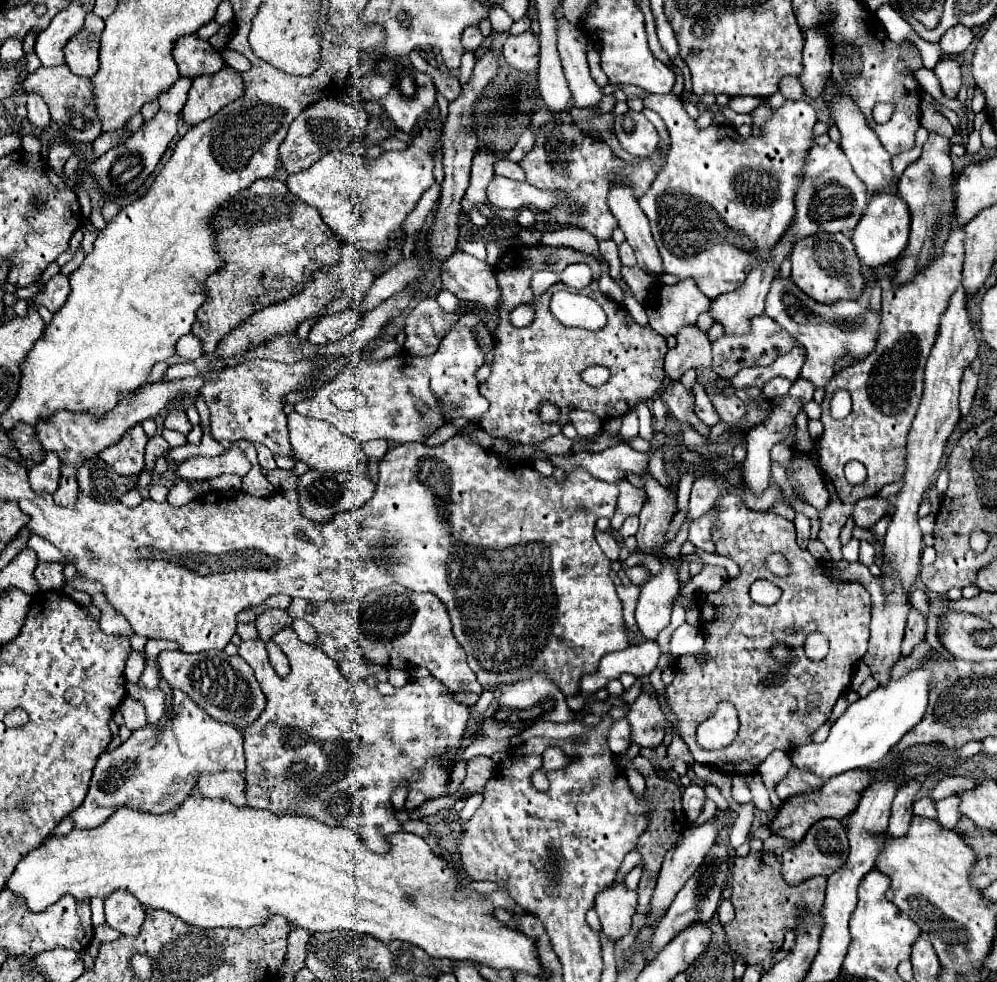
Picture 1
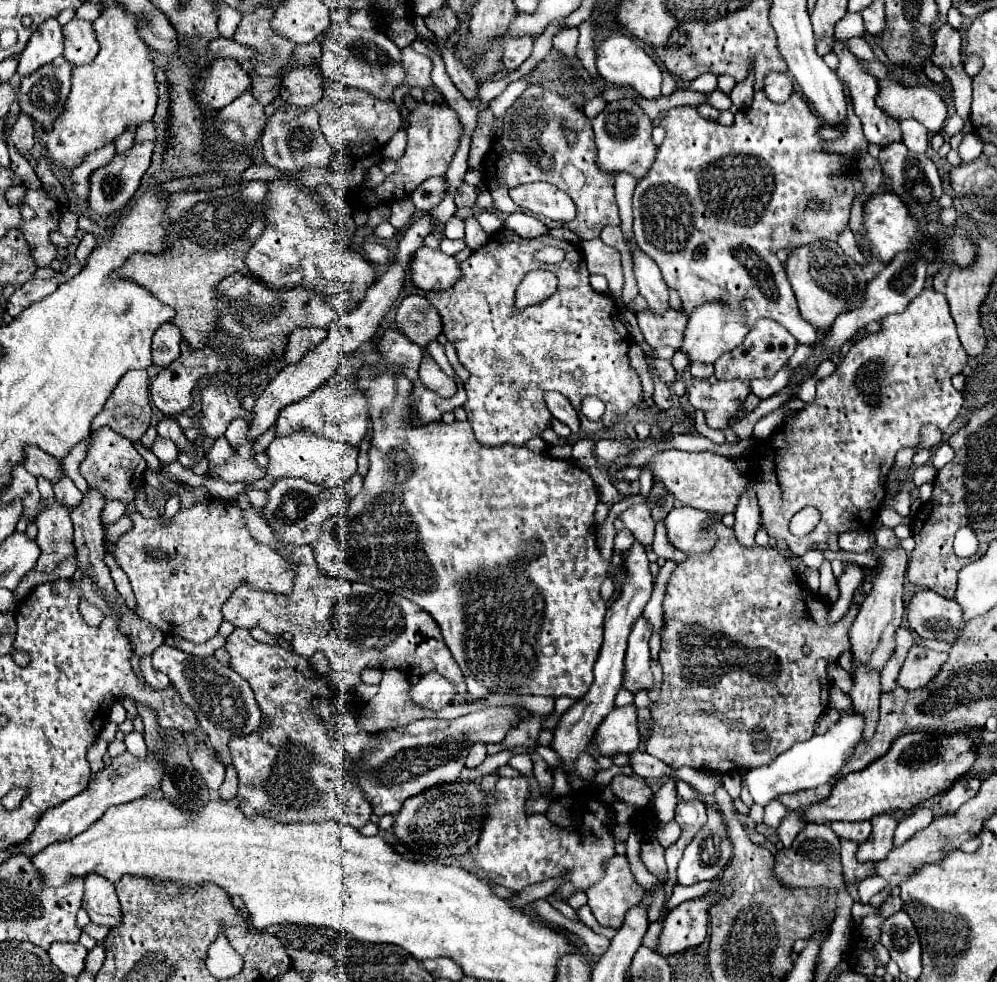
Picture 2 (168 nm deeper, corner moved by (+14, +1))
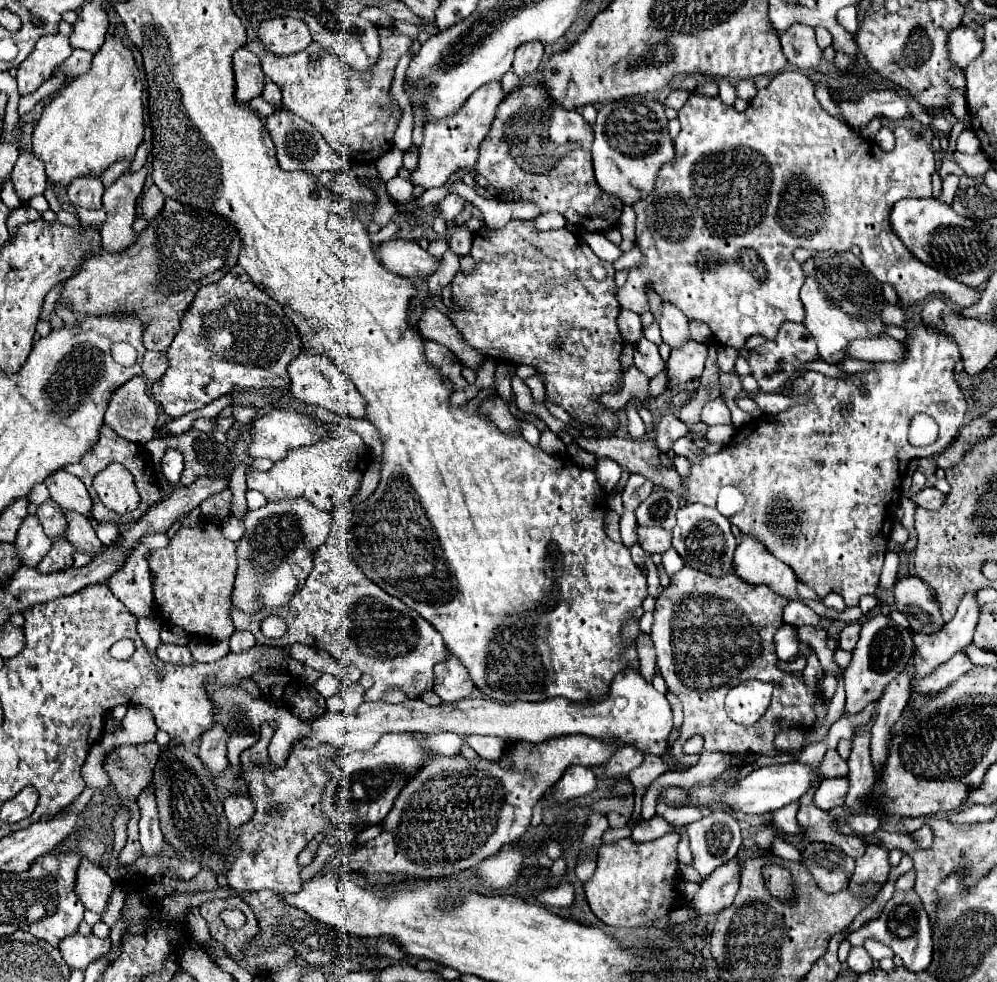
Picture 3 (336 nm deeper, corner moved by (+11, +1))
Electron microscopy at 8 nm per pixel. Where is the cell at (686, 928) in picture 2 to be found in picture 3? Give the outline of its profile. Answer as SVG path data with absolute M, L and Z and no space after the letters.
M740 859L728 861L712 873L712 877L706 877L700 883L700 891L692 899L692 905L696 909L696 919L712 913L720 913L728 905L732 905L736 893L740 887Z

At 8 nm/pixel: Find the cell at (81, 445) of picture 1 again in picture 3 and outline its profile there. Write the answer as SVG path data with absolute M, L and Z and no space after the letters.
M64 513L64 517L68 521L66 537L68 537L68 541L72 541L72 545L76 545L76 551L78 553L96 553L96 549L100 549L102 543L96 537L96 531L92 529L90 521L76 513Z

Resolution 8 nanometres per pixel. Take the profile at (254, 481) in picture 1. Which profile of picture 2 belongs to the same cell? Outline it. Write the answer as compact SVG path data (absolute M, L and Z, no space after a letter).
M249 489L245 493L247 493L247 497L249 497L249 501L251 501L251 505L255 509L261 509L265 505L265 501L267 501L267 491L265 489Z

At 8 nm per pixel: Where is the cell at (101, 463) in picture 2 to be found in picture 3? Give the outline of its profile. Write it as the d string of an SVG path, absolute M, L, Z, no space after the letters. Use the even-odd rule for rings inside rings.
M104 425L104 427L100 429L100 439L96 441L96 445L92 445L92 449L90 449L88 453L84 453L82 461L76 463L76 465L68 465L66 471L72 473L72 475L76 475L76 477L86 485L86 489L92 491L92 493L90 493L90 497L92 497L92 501L94 501L92 513L94 513L94 519L98 519L98 521L114 521L114 523L118 523L118 525L136 523L136 521L138 521L138 519L140 519L140 517L142 517L152 505L156 505L156 503L160 501L160 487L158 487L158 483L156 483L156 473L154 473L154 469L152 469L152 461L150 461L148 451L142 449L140 445L132 443L132 441L124 441L124 437L118 437L118 433L112 433L112 429L108 429L108 425ZM114 461L126 465L126 469L134 475L134 481L136 481L138 493L140 493L140 497L142 497L140 507L138 507L136 511L132 511L130 517L118 517L118 513L112 513L110 509L106 509L106 507L102 505L102 501L96 497L96 491L94 491L94 487L92 487L92 479L94 479L94 475L100 473L102 469L106 469L106 467L108 467L110 463L114 463Z

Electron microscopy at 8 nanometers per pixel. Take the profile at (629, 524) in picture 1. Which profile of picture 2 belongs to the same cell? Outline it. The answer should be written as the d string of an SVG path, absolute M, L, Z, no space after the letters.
M627 529L617 531L615 541L613 541L613 549L615 549L615 551L619 551L619 553L625 553L625 551L631 547L633 539L635 539L635 537L633 537L633 533L629 533Z

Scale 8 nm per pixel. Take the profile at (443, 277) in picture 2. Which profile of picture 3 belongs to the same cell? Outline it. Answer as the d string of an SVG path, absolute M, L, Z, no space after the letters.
M392 237L380 243L378 259L386 271L410 279L428 277L440 267L440 261L432 259L428 251L424 251L416 241L402 237Z

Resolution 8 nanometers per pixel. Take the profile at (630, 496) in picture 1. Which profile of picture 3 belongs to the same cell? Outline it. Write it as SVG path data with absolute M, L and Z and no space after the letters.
M638 527L638 543L646 553L662 555L672 545L672 533L660 527Z

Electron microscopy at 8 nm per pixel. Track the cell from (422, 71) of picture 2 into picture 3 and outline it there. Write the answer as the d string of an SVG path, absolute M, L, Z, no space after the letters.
M394 21L376 23L376 29L380 33L380 61L364 73L344 65L336 53L328 53L316 41L308 45L308 49L290 57L274 57L266 53L260 41L246 43L246 47L260 57L266 77L280 87L284 107L314 125L340 157L354 163L372 163L390 151L400 119L400 113L396 113L394 107L390 115L386 101L394 79L394 67L398 59L410 51L412 39L406 33L400 33L394 27Z

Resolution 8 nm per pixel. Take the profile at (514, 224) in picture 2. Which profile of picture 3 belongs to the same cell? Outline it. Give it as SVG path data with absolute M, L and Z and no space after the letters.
M542 213L534 219L534 225L538 231L550 231L550 229L566 227L566 221L564 217L560 217L560 213Z

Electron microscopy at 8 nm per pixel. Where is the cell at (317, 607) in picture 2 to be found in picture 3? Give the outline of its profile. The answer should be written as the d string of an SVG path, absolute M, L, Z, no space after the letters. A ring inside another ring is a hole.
M330 543L318 547L314 569L308 575L306 585L288 605L282 609L262 609L250 615L232 607L232 621L236 629L250 631L256 641L264 645L302 643L328 651L338 659L348 659L354 667L374 679L374 687L366 691L364 701L378 701L392 687L402 689L408 699L420 699L424 691L432 691L432 667L448 657L440 633L426 619L364 577L348 551ZM270 613L278 615L288 625L288 631L280 639L268 639L262 635L260 623Z

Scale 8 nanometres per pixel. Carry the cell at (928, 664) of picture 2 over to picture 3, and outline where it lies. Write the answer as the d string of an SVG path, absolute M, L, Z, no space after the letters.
M958 651L950 661L940 665L930 677L926 677L918 683L918 693L922 693L922 695L926 695L930 691L938 693L938 691L946 689L952 681L956 681L960 675L964 675L972 669L974 669L974 663L966 657L964 651Z

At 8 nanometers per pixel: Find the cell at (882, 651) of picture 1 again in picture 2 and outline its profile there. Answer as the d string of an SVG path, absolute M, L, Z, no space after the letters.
M859 663L853 673L853 689L849 697L853 699L853 709L865 715L865 737L869 741L875 733L877 719L879 719L879 697L881 697L881 681L879 671L869 669L867 665Z

